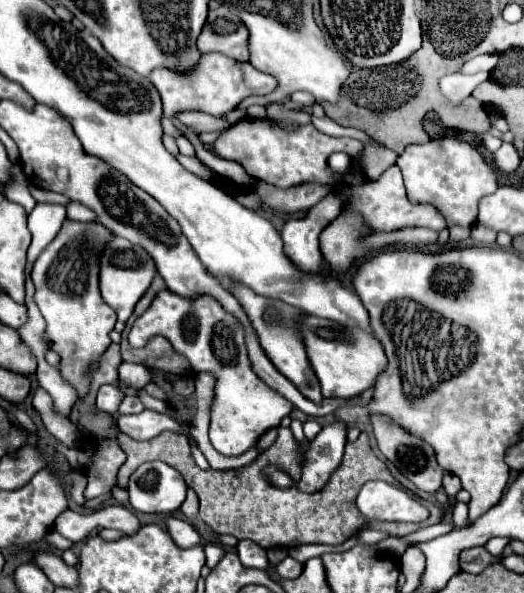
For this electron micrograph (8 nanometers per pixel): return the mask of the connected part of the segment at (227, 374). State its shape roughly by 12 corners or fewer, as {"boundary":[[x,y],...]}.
{"boundary":[[170,290],[134,322],[210,372],[208,436],[244,454],[292,412],[252,372],[242,324],[214,298]]}

